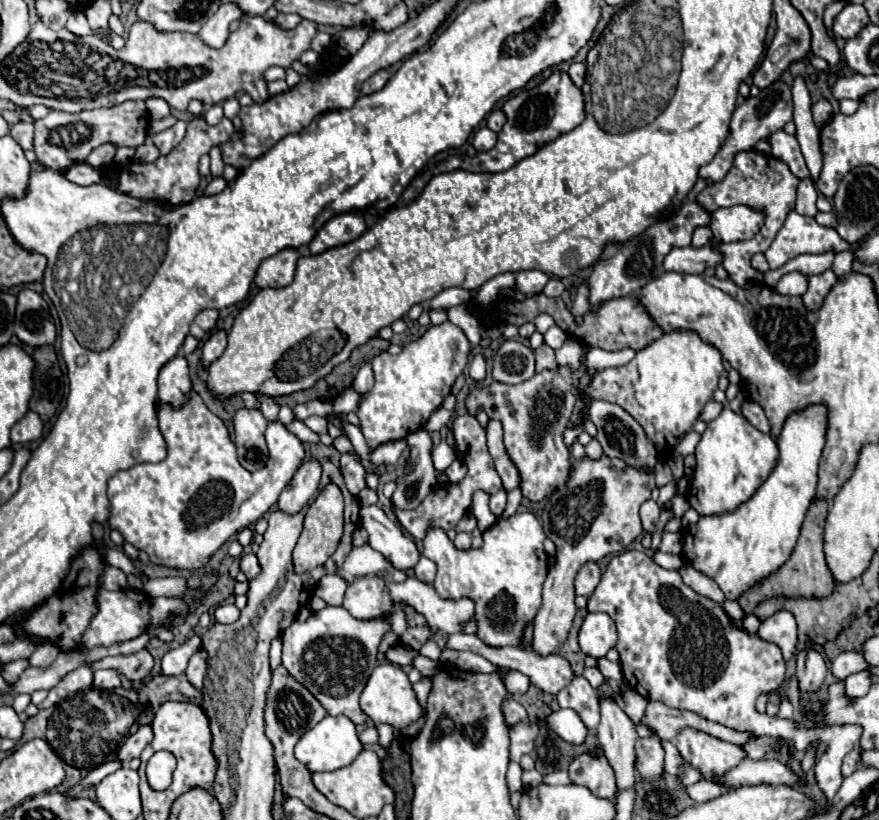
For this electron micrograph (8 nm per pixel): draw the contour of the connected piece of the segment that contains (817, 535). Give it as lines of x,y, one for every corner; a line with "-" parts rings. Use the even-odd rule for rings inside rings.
826,498
814,500
812,506
808,508
808,514
802,524
802,532
792,556
774,574
770,574
768,578
764,578
760,584
752,586
738,598
738,604
744,608
746,614
750,614
752,608
760,600
766,600
768,596
828,596
828,592
832,592
836,582
832,578
832,572
828,576
828,564
824,560
824,550
822,550
826,514
828,514
828,500
-
754,590
760,590
760,592
754,592

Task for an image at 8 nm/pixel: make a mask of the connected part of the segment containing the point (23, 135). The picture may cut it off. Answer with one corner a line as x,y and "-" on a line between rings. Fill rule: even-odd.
20,120
14,128
12,128
12,138
22,146
22,150
30,150
32,148
32,122
30,120

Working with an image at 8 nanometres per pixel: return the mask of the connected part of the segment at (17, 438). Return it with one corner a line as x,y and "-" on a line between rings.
28,412
28,416
24,416
24,420
20,420
14,428
12,428
12,444
28,444
42,438
42,420
36,412

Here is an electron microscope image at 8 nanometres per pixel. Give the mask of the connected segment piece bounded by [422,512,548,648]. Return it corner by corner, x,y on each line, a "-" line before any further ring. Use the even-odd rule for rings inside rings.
518,512
504,522
496,522
488,532
484,532
484,544
478,550
458,550
448,534
432,526
428,528
422,540
422,556
430,558
438,566
438,574
434,580
434,590
442,598
462,598
468,596
476,602
476,620
478,620
478,638
490,646
520,646
520,628
524,628
524,620
534,620
540,604
542,604
542,582
548,572
548,556
544,554
542,542
546,534
542,524
530,512

